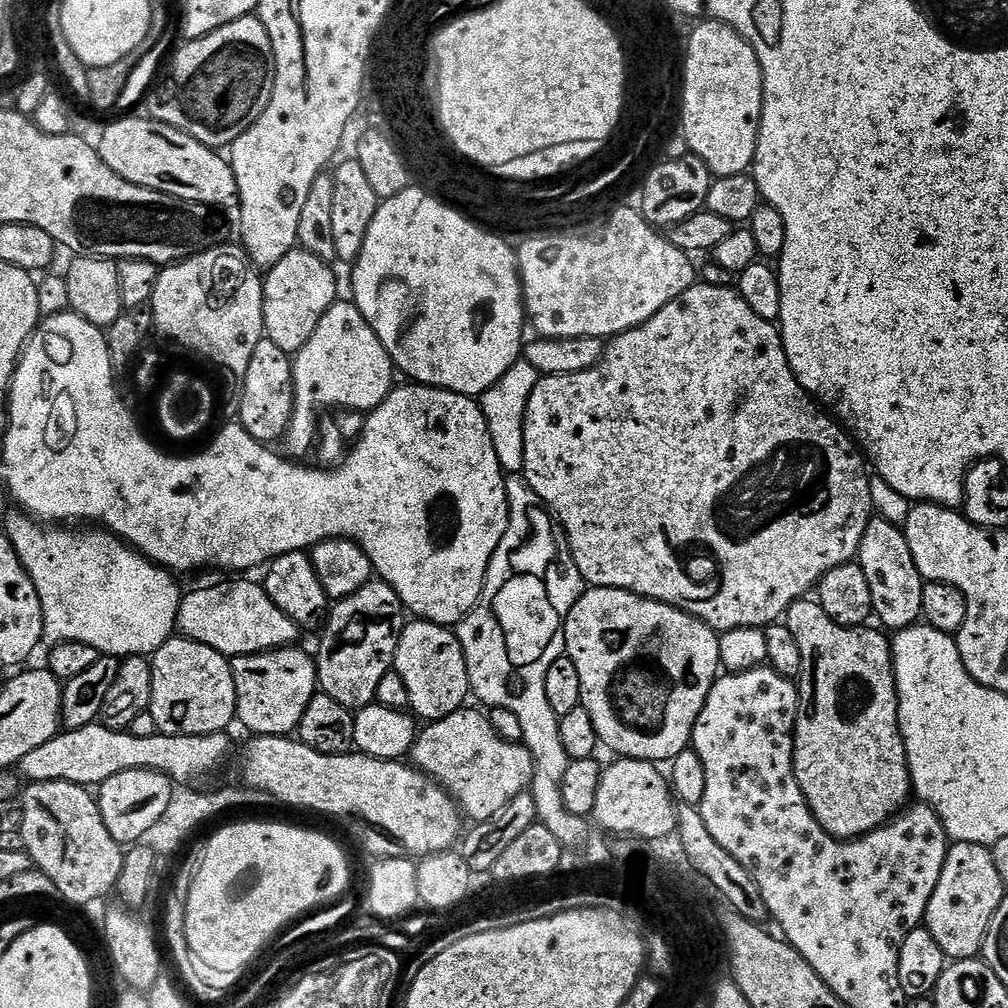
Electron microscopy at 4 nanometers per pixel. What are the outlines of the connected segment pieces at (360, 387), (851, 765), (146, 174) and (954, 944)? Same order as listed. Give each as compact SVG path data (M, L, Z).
M347 303L331 304L326 314L322 314L318 330L310 334L310 342L306 342L306 346L295 353L292 385L296 401L292 407L288 431L282 437L282 444L288 447L289 457L304 458L307 452L309 455L313 451L318 427L315 408L367 413L379 406L394 387L394 365L386 346L382 346L378 334L374 334L355 303Z
M812 598L794 601L786 623L802 650L794 774L817 822L837 840L854 840L888 823L913 795L898 722L892 645L883 631L875 632L872 626L838 626Z
M144 114L116 120L105 126L98 151L102 162L106 162L114 174L126 178L126 182L158 190L179 200L193 200L208 208L237 207L238 182L231 163L225 157L223 160L219 151L207 148L174 126L166 126L166 122L158 122Z
M970 842L953 843L946 854L930 906L926 906L924 924L949 961L970 960L981 955L990 922L1005 898L1006 886L1002 878L998 878L991 847Z

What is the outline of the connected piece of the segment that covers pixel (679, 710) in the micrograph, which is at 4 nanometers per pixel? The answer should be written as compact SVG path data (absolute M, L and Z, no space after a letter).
M589 587L580 597L580 601L570 610L567 618L564 619L564 651L578 670L578 682L582 686L580 703L590 714L590 722L594 722L597 741L603 747L605 744L610 751L616 752L612 754L617 757L653 762L661 762L660 760L670 762L683 748L689 747L692 727L696 725L698 714L710 694L713 682L716 681L717 675L721 671L720 655L718 654L719 641L718 633L710 625L702 623L701 620L688 615L680 608L639 596L633 592L627 592L625 588Z

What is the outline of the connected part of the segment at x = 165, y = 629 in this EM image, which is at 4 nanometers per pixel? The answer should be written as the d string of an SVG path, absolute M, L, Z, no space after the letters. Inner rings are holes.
M23 510L15 511L5 518L2 528L8 533L26 574L30 574L34 590L38 590L38 598L42 602L44 640L49 645L82 642L86 646L94 646L94 650L106 656L151 657L167 640L173 639L182 599L182 591L176 585L177 577L173 573L153 564L107 530L75 532L72 529L75 527L49 526Z

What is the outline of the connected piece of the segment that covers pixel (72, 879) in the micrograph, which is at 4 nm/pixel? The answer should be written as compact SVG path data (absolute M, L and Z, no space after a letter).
M51 780L41 784L29 783L21 791L18 797L20 804L19 832L22 834L24 851L30 854L33 865L60 892L61 901L69 900L72 904L83 906L94 898L105 898L115 889L122 873L123 858L125 849L106 830L106 822L102 822L100 806L95 795L92 796L87 787L82 784L71 784L61 780Z

